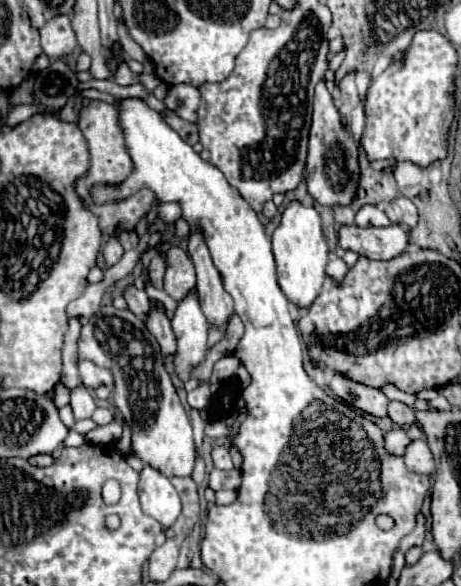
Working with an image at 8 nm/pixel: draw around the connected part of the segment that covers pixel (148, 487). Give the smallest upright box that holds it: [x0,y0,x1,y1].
[138,464,180,528]

